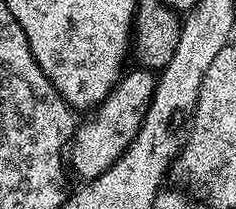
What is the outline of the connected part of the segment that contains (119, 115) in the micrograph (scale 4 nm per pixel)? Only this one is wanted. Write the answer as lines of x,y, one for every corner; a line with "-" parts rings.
133,67
126,72
117,86
88,114
85,122
76,126
72,142
67,150
67,161
85,181
93,181
107,171
125,154
127,147
141,130
153,93
157,89
158,74
144,67

